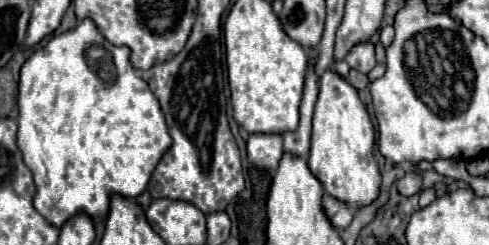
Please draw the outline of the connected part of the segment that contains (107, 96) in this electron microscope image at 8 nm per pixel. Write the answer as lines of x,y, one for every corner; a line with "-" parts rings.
82,20
74,30
54,36
24,62
18,110
16,144
34,174
34,208
56,228
78,212
84,212
92,220
106,218
112,194
124,198
140,196
148,186
152,170
172,146
160,104
148,84
132,68
130,50
110,44
92,20

